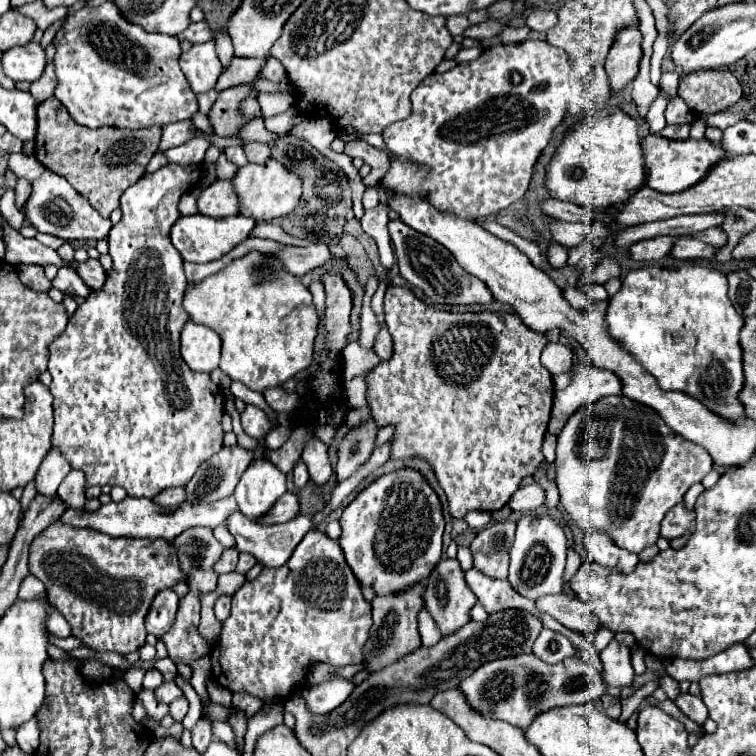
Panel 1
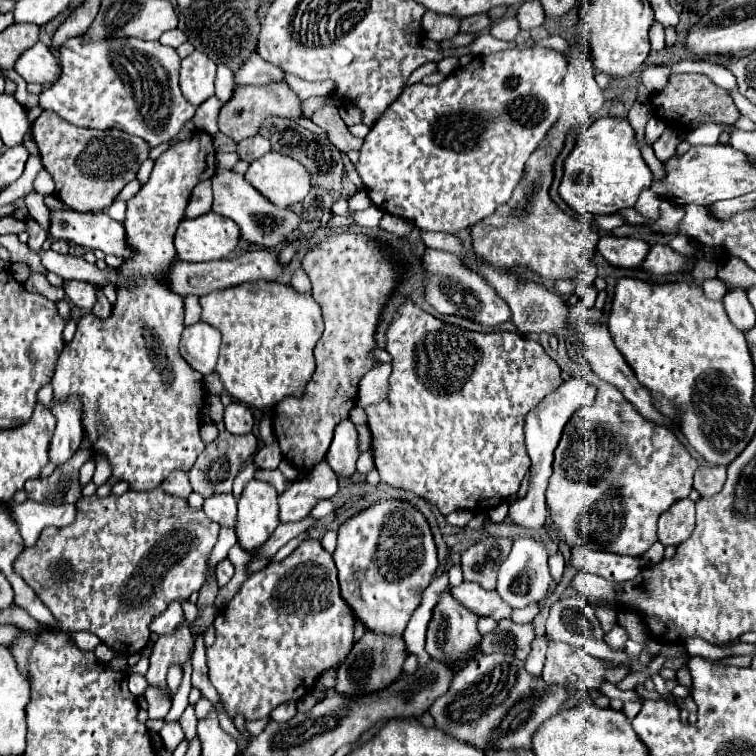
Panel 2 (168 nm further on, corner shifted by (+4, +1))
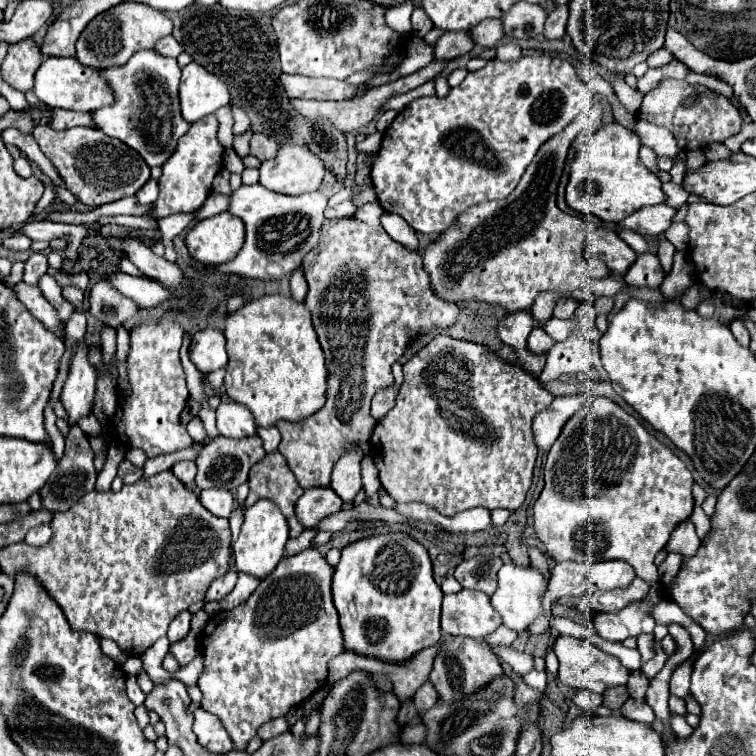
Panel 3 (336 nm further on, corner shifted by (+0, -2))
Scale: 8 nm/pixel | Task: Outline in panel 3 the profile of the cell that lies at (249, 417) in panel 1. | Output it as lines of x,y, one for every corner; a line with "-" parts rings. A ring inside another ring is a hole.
222,402
216,410
216,416
218,432
226,438
248,438
256,434
254,416
242,404

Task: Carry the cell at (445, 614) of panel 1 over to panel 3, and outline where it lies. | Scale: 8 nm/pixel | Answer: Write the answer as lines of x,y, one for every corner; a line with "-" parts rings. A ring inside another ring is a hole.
444,634
440,638
440,652
434,658
430,682
436,686
440,700
448,702
460,700
462,696
468,696
468,692
476,692
476,688
482,688
484,684
488,684
488,680
492,680
492,676
498,674
504,674
502,664
486,640

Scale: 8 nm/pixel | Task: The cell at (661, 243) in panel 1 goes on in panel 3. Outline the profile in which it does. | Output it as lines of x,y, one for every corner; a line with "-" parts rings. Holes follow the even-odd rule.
598,228
586,238
586,256
604,260
616,274
626,274
638,258
638,254
624,240
620,240
618,232
612,228

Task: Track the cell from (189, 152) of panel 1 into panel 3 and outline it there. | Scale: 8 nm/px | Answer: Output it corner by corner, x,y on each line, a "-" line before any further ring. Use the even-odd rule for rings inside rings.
154,178
148,180
148,184
144,184
140,188
140,192
136,192
136,200
140,206
150,206
156,202
156,196
158,196
158,182

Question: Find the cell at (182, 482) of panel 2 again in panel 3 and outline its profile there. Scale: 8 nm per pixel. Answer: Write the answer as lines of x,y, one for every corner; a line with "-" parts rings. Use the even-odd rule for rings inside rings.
184,460
184,462
176,462
172,472
176,474
176,478
182,482
182,484
192,484
194,482
194,476
196,476
196,464
190,462
190,460

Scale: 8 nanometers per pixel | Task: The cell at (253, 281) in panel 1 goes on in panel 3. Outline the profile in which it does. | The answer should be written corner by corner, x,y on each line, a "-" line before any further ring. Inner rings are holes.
272,294
246,302
244,308
224,314
228,342
226,394
244,404
258,426
274,426
278,420
298,422
324,406
326,364
312,314
292,296

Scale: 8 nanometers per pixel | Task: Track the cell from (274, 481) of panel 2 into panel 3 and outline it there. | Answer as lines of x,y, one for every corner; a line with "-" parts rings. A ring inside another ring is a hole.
280,452
266,454
260,464
254,464
250,470
250,494
246,498
246,506
252,506
260,498
270,498
280,504
284,516
290,522
290,536
296,538
304,526
294,518
294,504
302,496
302,488
298,486
292,470
288,468
284,456

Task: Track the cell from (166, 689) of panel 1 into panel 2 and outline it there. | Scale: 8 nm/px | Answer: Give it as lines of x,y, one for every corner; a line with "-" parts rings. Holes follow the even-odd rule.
174,663
174,665
170,665
170,669
168,669
168,687
172,689
172,695
178,691
180,681
182,681
182,667
180,667
178,663

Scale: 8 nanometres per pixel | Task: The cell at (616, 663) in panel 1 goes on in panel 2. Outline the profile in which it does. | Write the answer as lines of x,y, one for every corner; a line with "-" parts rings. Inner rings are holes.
616,623
616,625
604,635
604,639
606,639
606,643
612,645
612,647
622,647
622,645
626,643
626,639
628,639
628,633
626,633
624,627
620,627
620,625

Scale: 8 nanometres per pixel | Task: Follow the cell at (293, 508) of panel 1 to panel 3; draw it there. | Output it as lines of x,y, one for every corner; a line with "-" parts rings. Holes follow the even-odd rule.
314,486
314,488
306,488
304,494
298,498
296,502
296,518
302,526
312,528
316,526
324,516
330,516
334,512
338,512
342,508
342,500
340,496
336,496
336,492
332,492
332,488
328,486

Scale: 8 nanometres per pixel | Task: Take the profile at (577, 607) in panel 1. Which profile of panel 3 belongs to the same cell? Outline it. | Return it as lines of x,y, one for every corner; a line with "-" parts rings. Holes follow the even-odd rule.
670,714
670,726
680,738
688,738
688,734
692,734
692,726
686,722
686,716

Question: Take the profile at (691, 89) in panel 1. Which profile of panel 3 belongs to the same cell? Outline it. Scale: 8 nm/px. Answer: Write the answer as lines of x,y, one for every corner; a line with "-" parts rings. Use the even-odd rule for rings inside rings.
664,78
654,90
650,90
644,96
644,102
638,110
638,118
670,130
676,136
678,146
682,150
706,148
708,144
724,142
728,136
738,134
742,128
740,112
736,112
736,106
732,106
732,102
726,96
706,86
688,84
684,80
674,80
674,78

